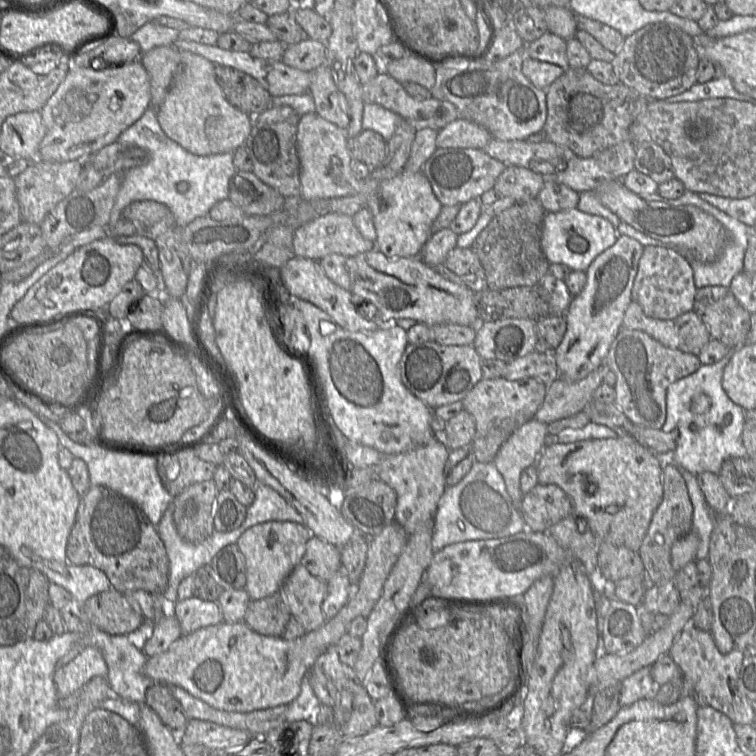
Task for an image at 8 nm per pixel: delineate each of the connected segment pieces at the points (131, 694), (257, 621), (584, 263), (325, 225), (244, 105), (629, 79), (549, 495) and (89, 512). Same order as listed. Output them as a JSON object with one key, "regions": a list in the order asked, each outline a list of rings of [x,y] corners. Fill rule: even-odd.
{"regions":[[[[92,625],[83,631],[65,631],[66,635],[73,635],[74,639],[79,641],[80,646],[84,648],[92,646],[101,651],[108,666],[106,679],[111,686],[114,695],[138,704],[145,704],[146,690],[155,681],[144,673],[144,667],[148,657],[136,646],[134,642],[139,633],[140,631],[137,629],[133,633],[126,635],[111,635]]],[[[277,592],[263,599],[251,600],[243,622],[260,634],[282,637],[291,617],[288,605]]],[[[577,208],[547,213],[542,232],[542,249],[551,264],[564,264],[572,271],[586,271],[594,259],[611,247],[619,234],[608,220]]],[[[327,213],[297,228],[293,235],[293,246],[295,256],[317,261],[329,254],[354,257],[375,249],[375,242],[365,239],[360,234],[352,217],[339,213]]],[[[215,65],[214,72],[225,99],[251,118],[272,106],[274,97],[252,76],[223,65]]],[[[655,23],[625,37],[611,64],[621,84],[647,100],[664,100],[685,92],[697,83],[699,62],[692,36],[673,25]]],[[[537,484],[521,500],[520,511],[527,529],[547,532],[563,518],[573,514],[572,503],[557,485]]],[[[91,486],[81,496],[67,541],[66,557],[73,565],[90,565],[100,569],[106,574],[111,587],[122,593],[143,590],[151,595],[160,595],[167,587],[168,557],[156,526],[132,499],[104,486]]]]}

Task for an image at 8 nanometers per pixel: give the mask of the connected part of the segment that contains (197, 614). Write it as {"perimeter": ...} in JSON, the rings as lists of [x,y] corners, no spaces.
{"perimeter":[[[195,596],[176,601],[174,615],[180,623],[182,635],[223,622],[223,613],[217,602],[204,601]]]}

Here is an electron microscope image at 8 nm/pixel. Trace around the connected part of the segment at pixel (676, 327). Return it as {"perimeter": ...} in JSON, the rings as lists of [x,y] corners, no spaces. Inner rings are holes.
{"perimeter":[[[634,301],[625,311],[622,328],[643,331],[665,347],[696,356],[712,339],[702,320],[693,311],[674,319],[655,319],[645,315],[642,307]]]}

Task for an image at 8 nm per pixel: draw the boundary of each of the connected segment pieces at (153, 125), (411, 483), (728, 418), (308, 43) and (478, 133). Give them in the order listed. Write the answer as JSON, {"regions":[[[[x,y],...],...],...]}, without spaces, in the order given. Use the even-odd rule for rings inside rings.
{"regions":[[[[149,107],[134,124],[121,133],[117,142],[144,149],[149,154],[149,161],[122,173],[113,217],[121,217],[122,211],[132,202],[153,200],[166,205],[173,213],[176,225],[185,227],[194,219],[208,215],[217,202],[228,199],[229,181],[236,172],[233,152],[209,156],[197,156],[188,152],[164,133],[158,122],[157,109]]],[[[433,438],[429,443],[409,451],[383,455],[374,466],[374,476],[387,483],[397,494],[395,521],[408,535],[420,530],[426,521],[434,519],[439,501],[447,488],[444,468],[449,449]]],[[[730,354],[714,364],[701,365],[694,373],[672,383],[666,393],[666,420],[663,432],[678,431],[678,444],[668,460],[673,460],[680,468],[693,506],[692,529],[697,532],[700,543],[696,559],[707,559],[710,535],[714,527],[714,514],[706,504],[695,475],[705,471],[717,474],[721,472],[723,462],[731,457],[747,457],[742,441],[746,411],[735,404],[722,387],[722,376]],[[704,393],[711,399],[711,406],[704,414],[691,411],[693,398]]],[[[308,38],[298,44],[286,46],[281,61],[293,68],[312,72],[326,63],[326,45]]],[[[456,119],[438,131],[437,148],[471,148],[483,150],[493,136],[484,127],[466,120]]]]}

